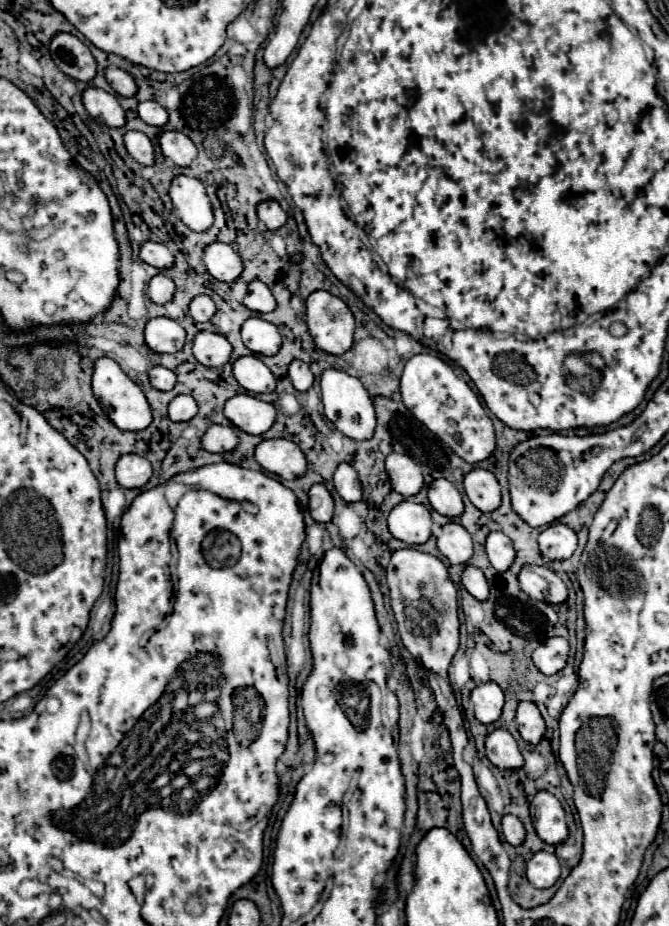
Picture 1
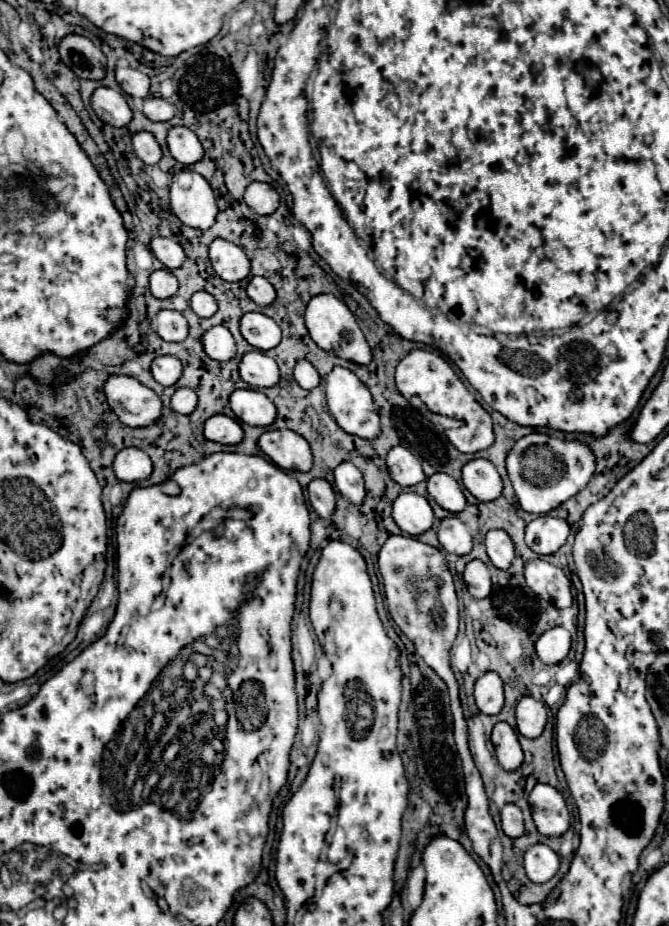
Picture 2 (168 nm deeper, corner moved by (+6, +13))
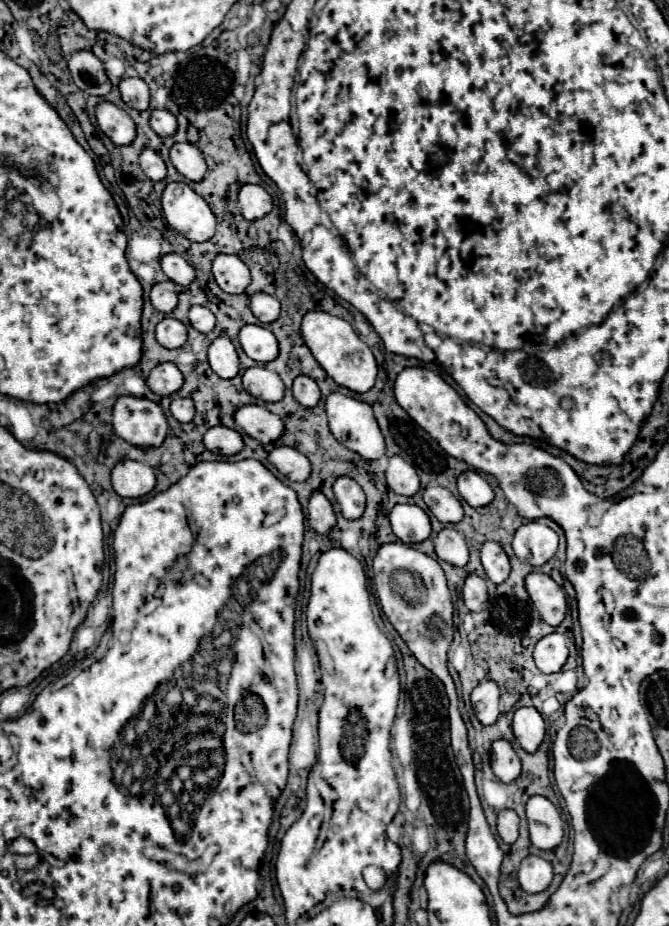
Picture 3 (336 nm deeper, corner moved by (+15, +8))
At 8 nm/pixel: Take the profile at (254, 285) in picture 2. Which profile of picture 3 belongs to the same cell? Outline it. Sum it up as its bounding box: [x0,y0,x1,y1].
[250,293,280,323]

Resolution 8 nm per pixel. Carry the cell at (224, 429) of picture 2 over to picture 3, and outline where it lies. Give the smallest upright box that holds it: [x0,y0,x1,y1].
[204,427,244,455]

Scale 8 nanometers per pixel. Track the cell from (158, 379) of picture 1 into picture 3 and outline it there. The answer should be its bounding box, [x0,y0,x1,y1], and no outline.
[146,363,184,397]

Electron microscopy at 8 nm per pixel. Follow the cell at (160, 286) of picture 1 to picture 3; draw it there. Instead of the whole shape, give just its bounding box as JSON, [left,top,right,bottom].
[150,281,178,313]

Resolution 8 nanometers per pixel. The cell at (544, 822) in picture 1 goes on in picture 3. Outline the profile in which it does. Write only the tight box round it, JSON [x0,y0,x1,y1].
[526,797,564,849]

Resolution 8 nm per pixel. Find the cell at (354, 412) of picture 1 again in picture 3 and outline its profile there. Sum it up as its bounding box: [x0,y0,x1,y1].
[326,393,386,461]

